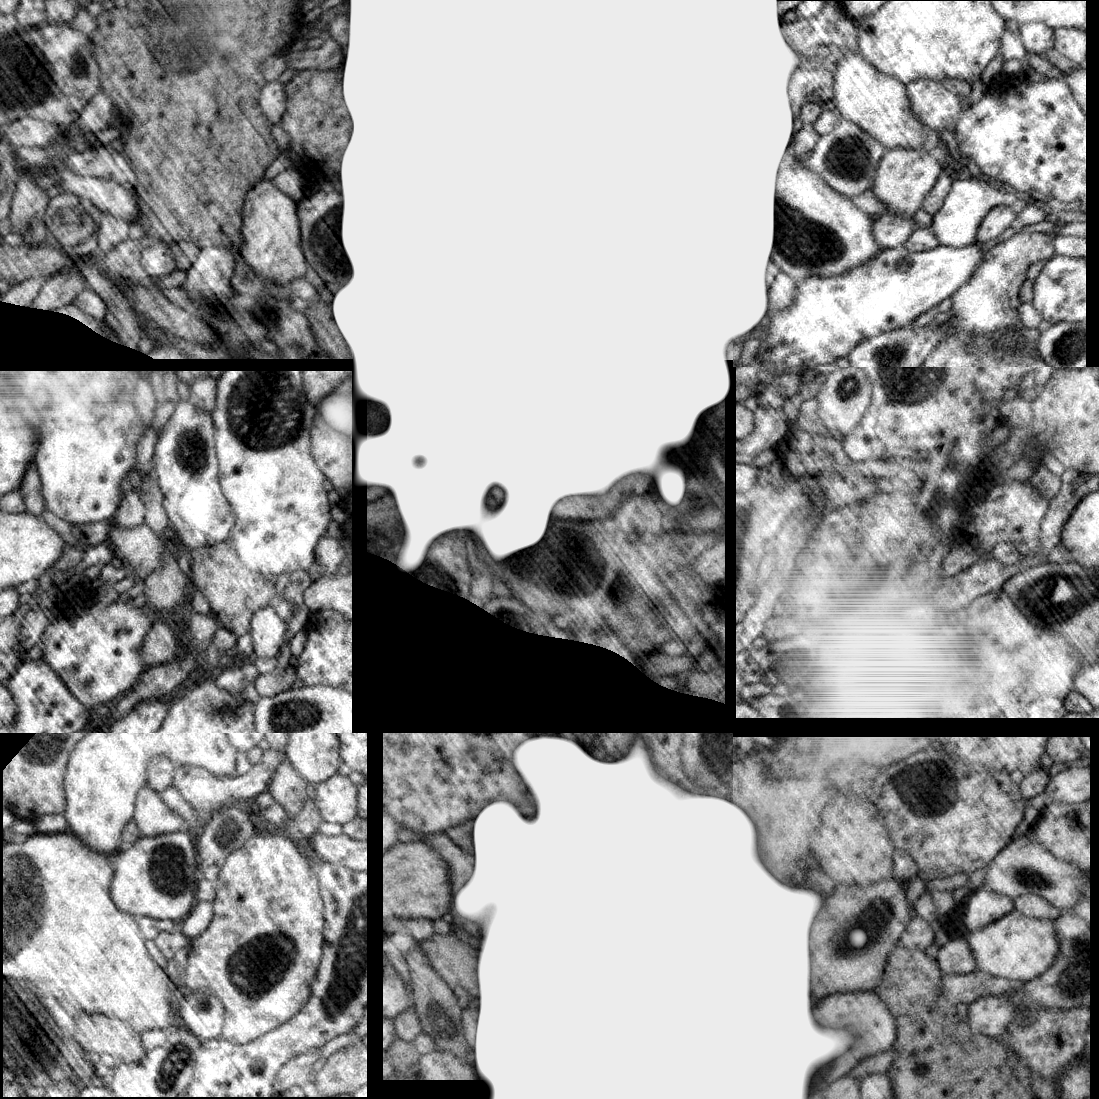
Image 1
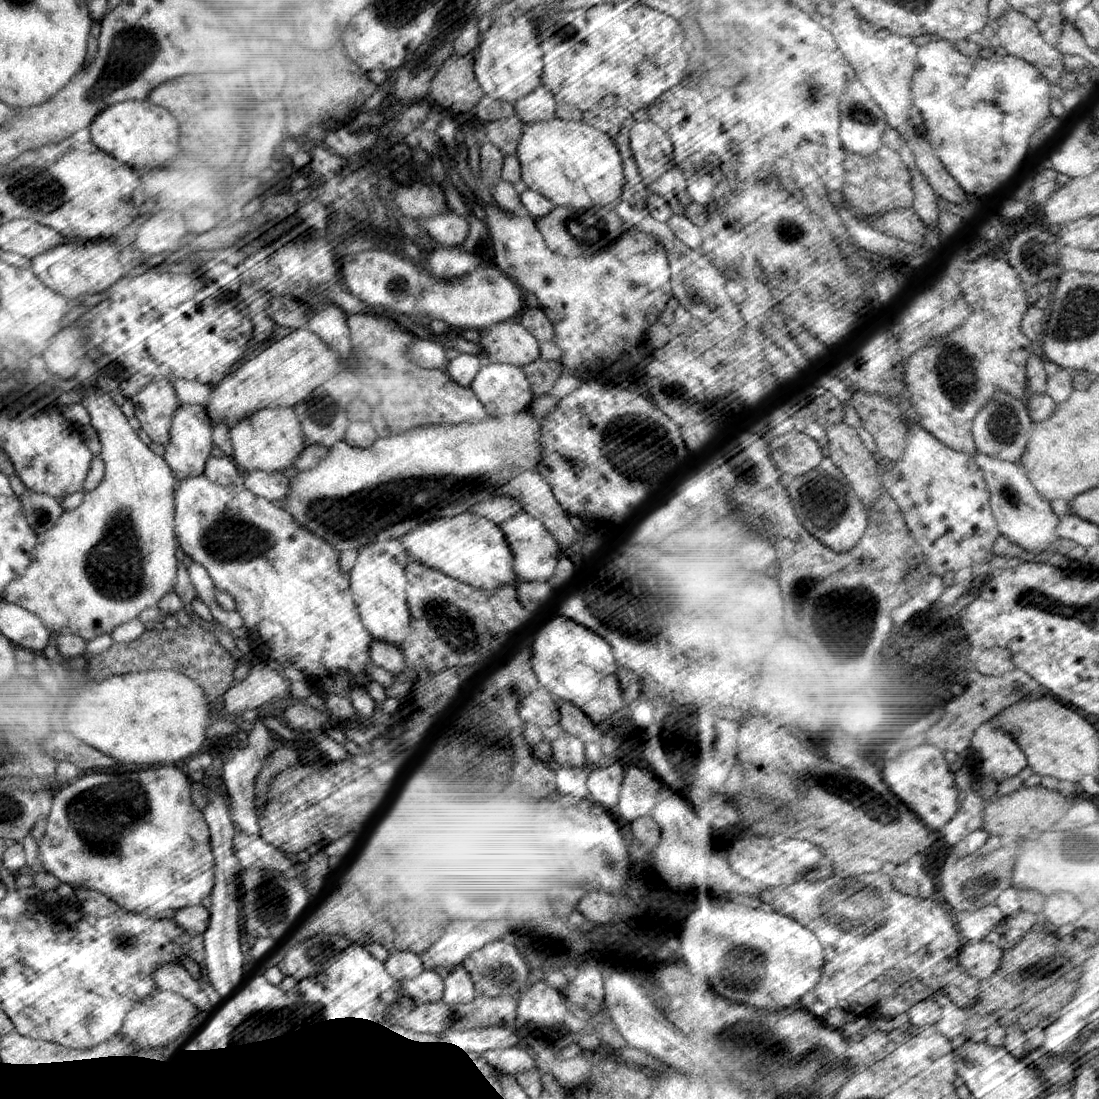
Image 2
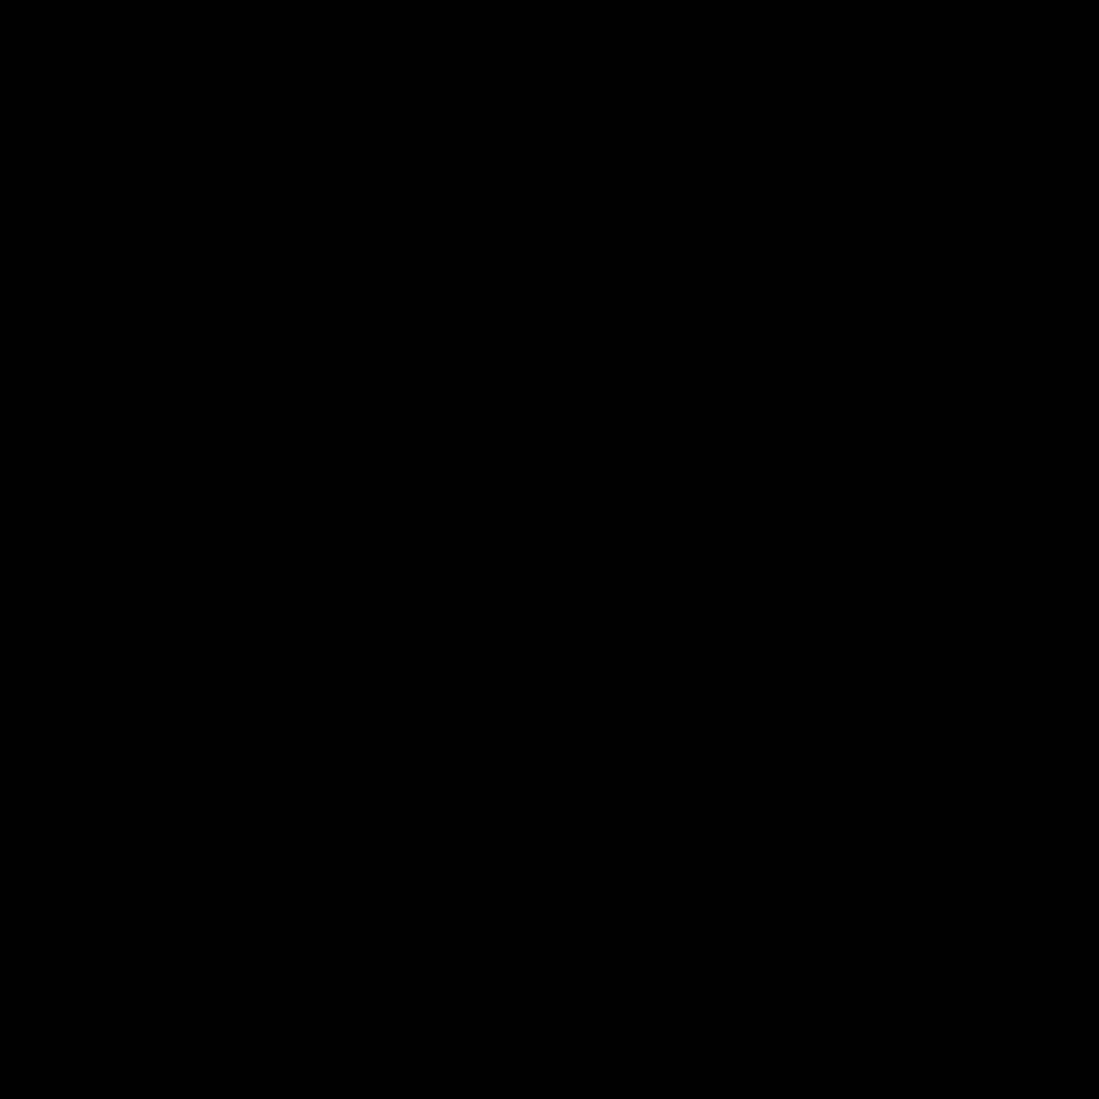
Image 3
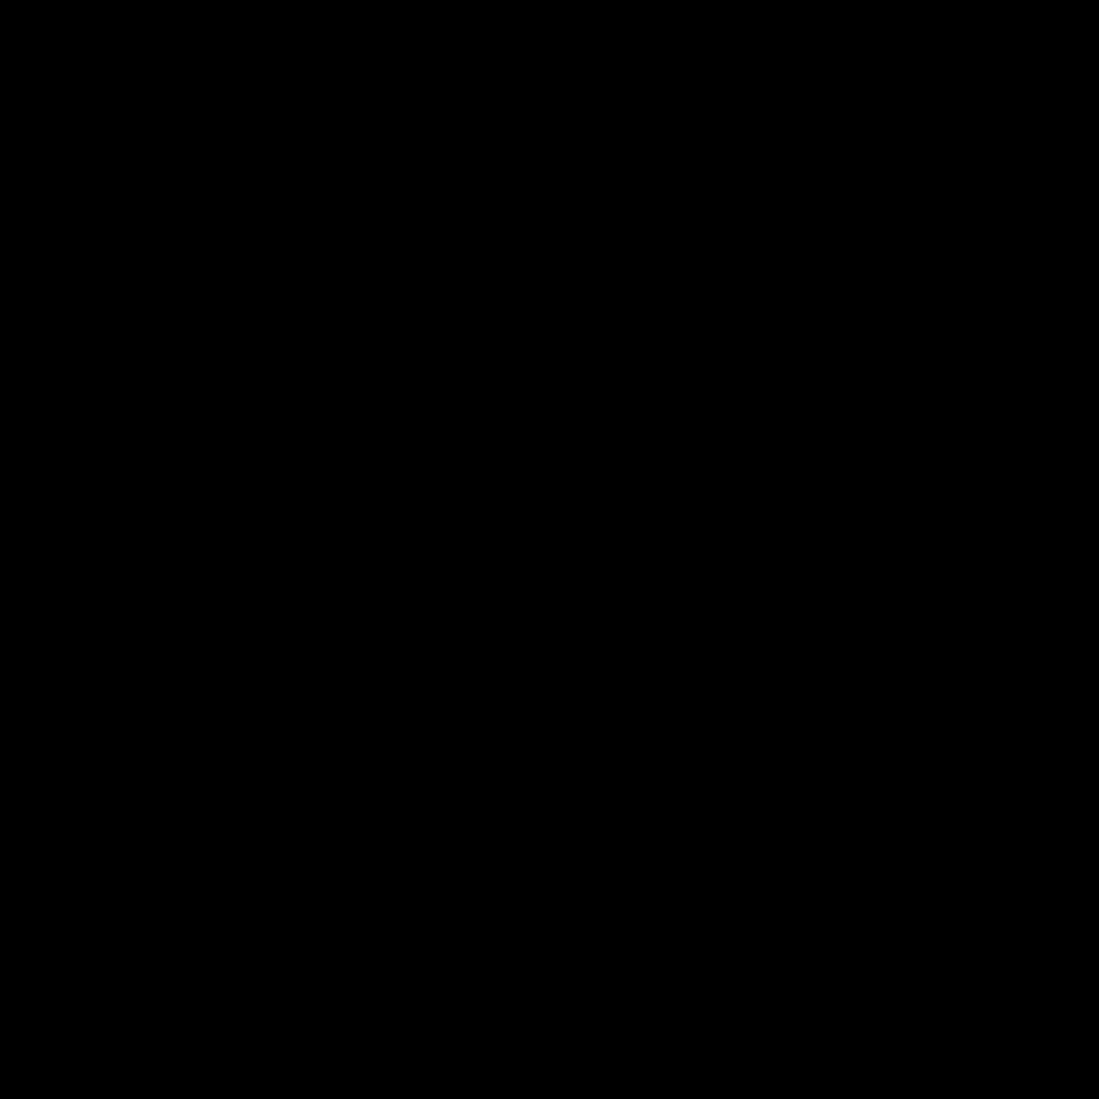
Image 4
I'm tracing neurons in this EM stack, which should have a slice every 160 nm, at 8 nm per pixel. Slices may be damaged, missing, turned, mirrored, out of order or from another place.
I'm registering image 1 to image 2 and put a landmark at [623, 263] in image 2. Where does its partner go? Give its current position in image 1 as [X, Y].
[1016, 607]

